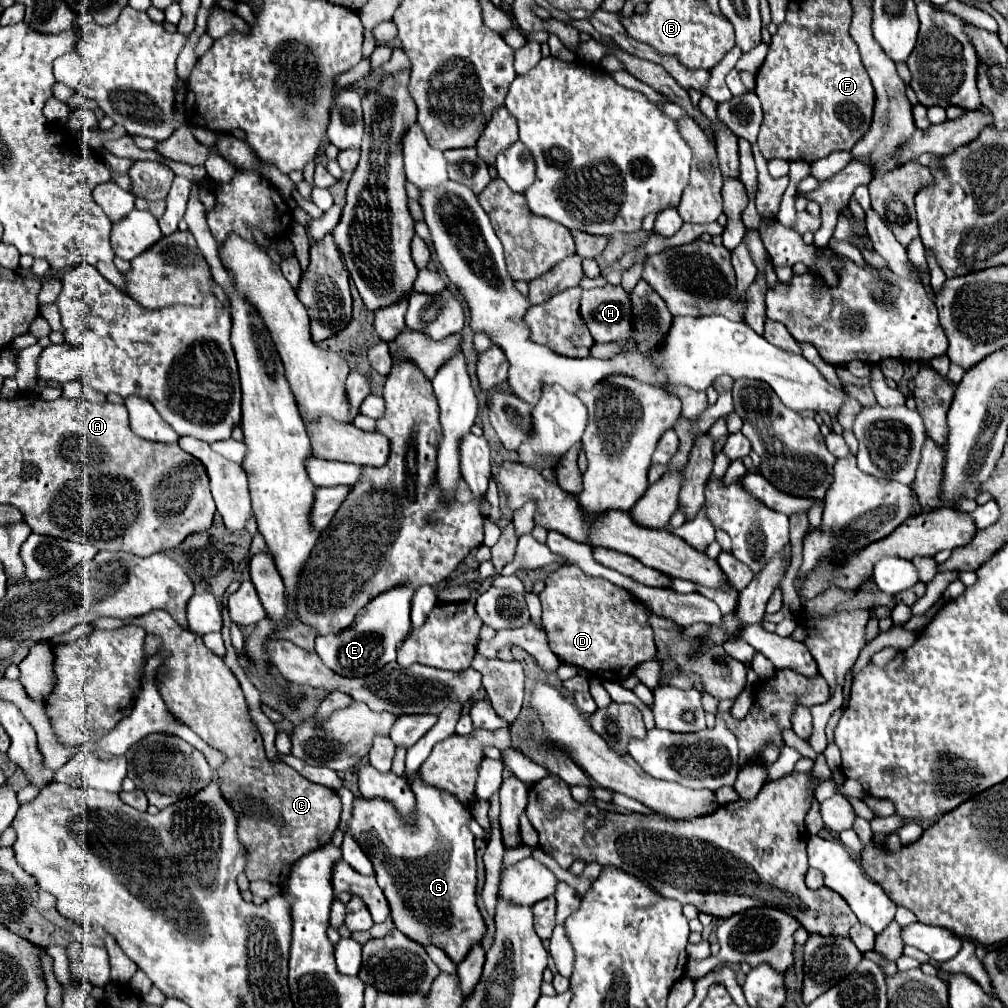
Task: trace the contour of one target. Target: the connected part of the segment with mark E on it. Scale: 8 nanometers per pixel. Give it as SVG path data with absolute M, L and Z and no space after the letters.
M408 586L382 592L382 596L376 596L370 604L366 604L366 608L362 608L362 612L358 612L350 628L330 636L318 636L316 654L320 656L324 666L346 678L362 678L380 670L384 664L394 662L398 646L402 644L402 640L408 636L412 628L408 616L412 594L414 588Z

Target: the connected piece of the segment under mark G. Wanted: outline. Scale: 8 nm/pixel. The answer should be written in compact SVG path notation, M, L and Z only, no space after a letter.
M420 772L412 774L408 778L408 784L416 796L414 816L402 816L388 800L382 798L354 798L352 818L348 820L346 830L354 836L354 840L374 864L374 876L390 902L396 928L410 936L410 940L414 942L420 942L424 946L438 946L452 958L452 962L458 964L464 960L472 944L482 942L486 930L476 906L476 854L474 836L468 828L472 820L470 808L450 792L426 784L420 778Z

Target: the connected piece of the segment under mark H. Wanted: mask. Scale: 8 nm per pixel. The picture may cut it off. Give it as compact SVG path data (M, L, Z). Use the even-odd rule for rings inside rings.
M620 284L584 290L580 312L596 342L628 340L632 336L632 300Z

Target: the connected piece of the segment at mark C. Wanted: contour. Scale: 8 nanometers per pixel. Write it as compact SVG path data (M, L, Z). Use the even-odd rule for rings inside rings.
M164 610L128 620L128 624L138 624L162 638L162 648L170 650L170 658L164 662L168 676L160 684L160 694L168 710L226 758L216 774L222 798L238 818L238 840L248 852L244 870L248 880L252 882L254 874L266 872L266 876L258 878L276 886L282 880L282 886L286 886L292 864L304 854L322 848L332 838L342 812L340 796L332 788L306 780L288 764L266 758L262 736L248 712L236 676L222 658L204 646L198 634L172 622L172 616Z

